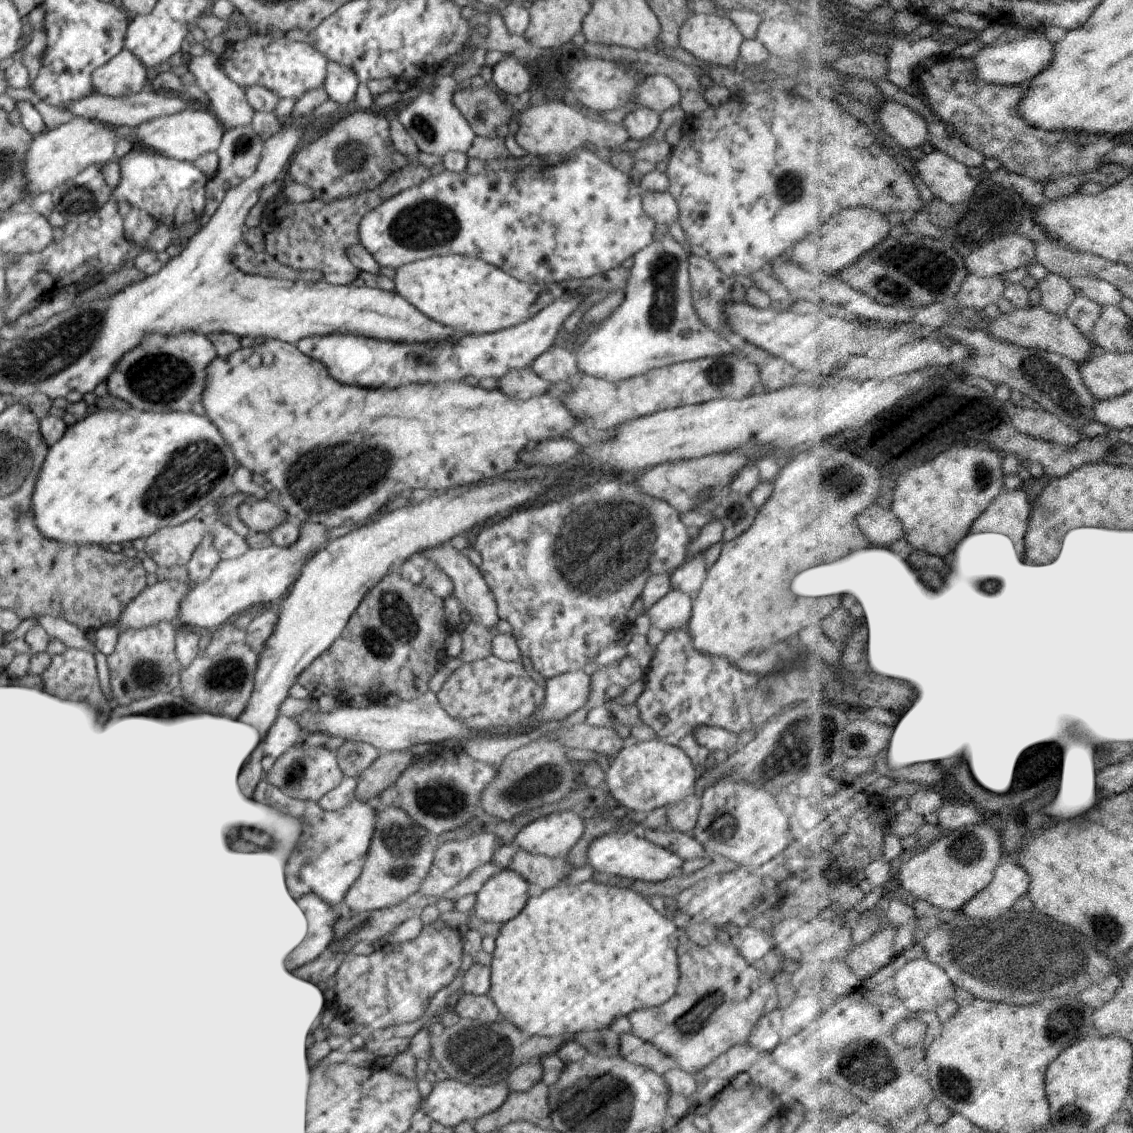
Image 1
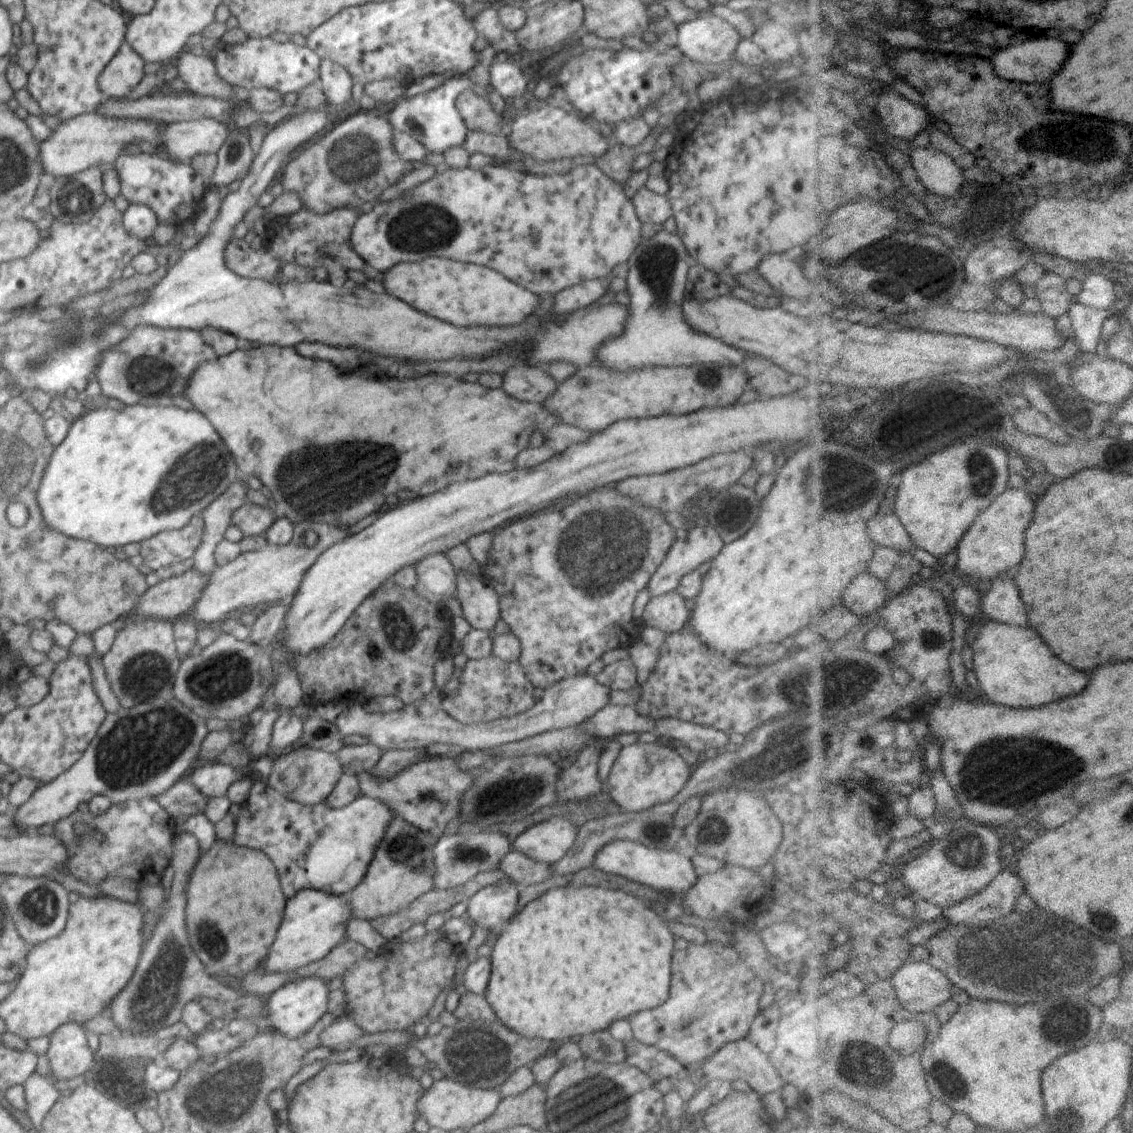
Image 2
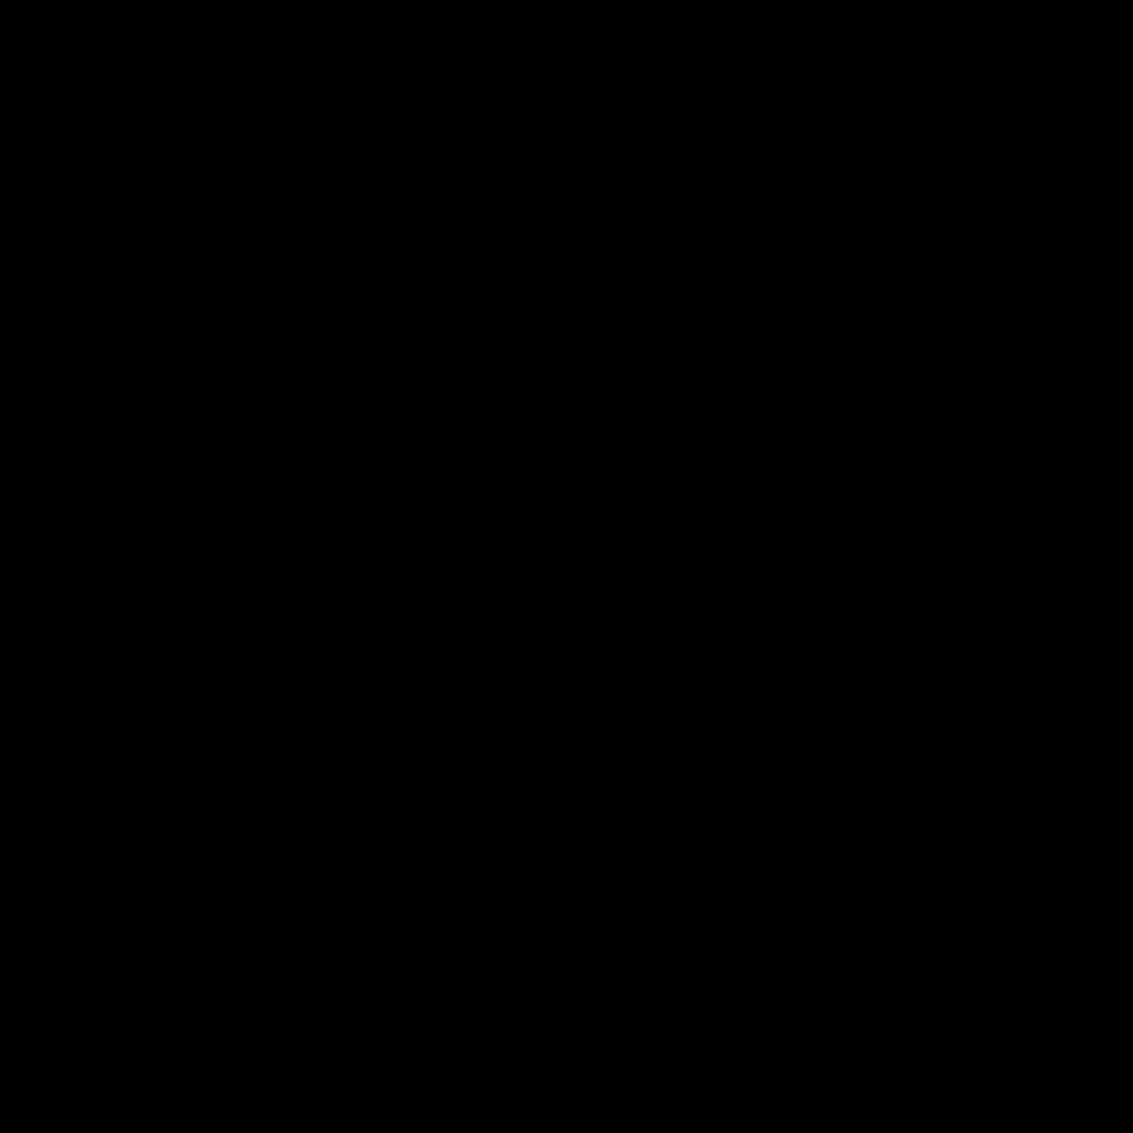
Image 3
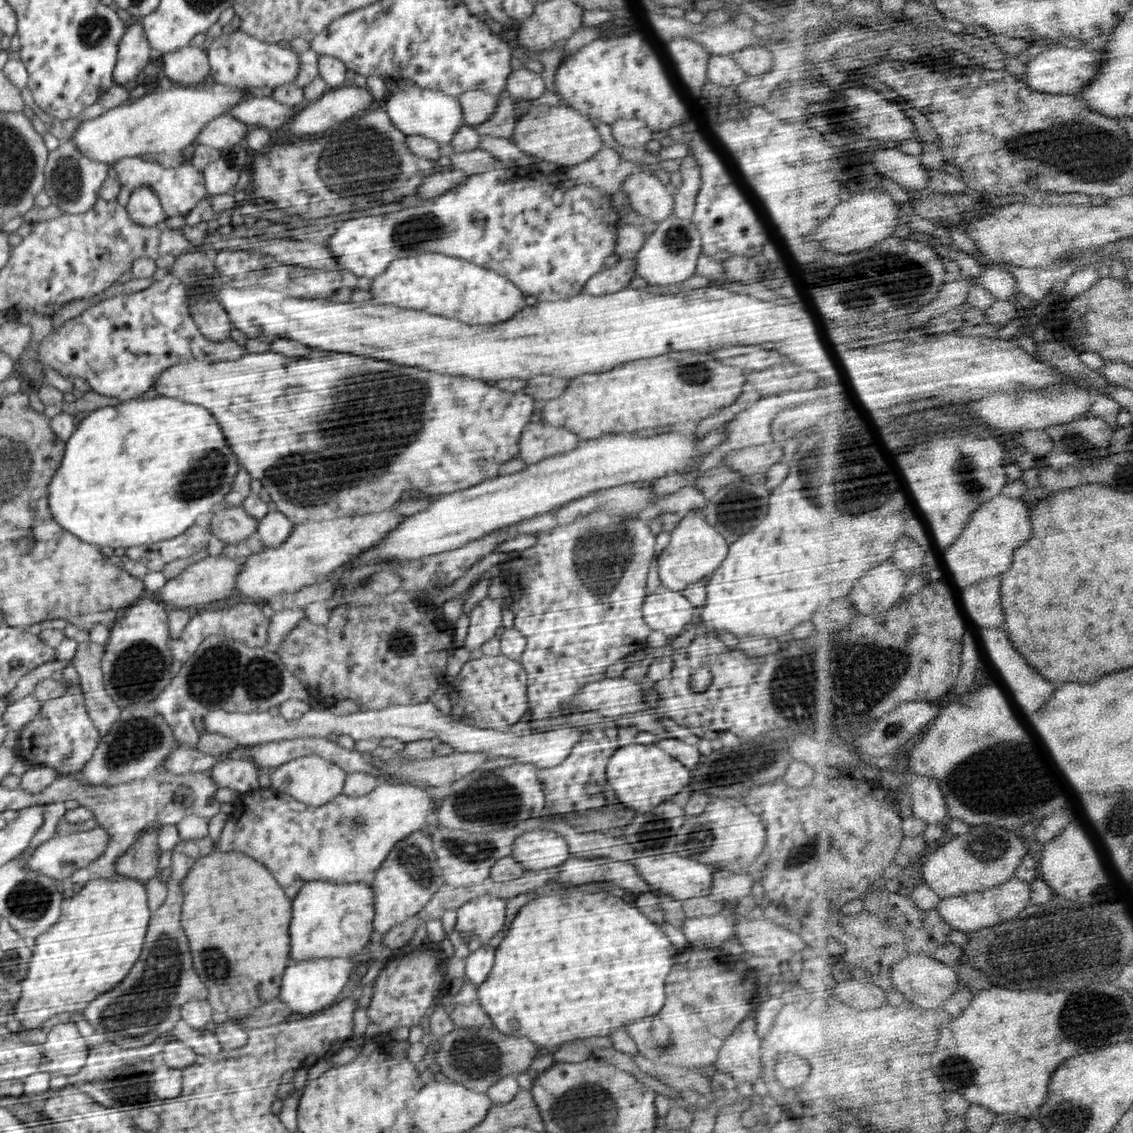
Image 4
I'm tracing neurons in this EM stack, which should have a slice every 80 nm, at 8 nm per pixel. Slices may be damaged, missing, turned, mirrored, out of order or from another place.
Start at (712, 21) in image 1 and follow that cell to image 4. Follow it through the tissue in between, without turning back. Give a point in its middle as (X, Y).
(687, 61)

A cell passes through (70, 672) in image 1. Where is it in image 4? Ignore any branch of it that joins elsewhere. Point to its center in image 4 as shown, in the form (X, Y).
(62, 737)

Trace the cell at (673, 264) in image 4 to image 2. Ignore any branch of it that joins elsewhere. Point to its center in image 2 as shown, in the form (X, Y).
(656, 335)

